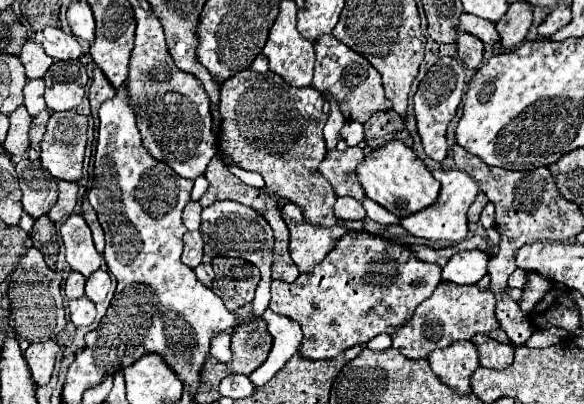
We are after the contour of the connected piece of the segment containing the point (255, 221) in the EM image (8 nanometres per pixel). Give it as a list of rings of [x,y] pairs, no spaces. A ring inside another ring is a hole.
[[[224,200],[224,202],[214,202],[212,206],[202,210],[200,232],[204,238],[206,256],[210,256],[210,258],[216,258],[216,256],[244,258],[262,272],[262,282],[256,288],[256,298],[252,302],[252,317],[262,316],[270,304],[270,282],[272,282],[270,266],[272,266],[272,244],[274,244],[272,228],[264,222],[264,218],[260,218],[260,214],[256,214],[256,210],[252,210],[244,204],[232,202],[232,200]]]

